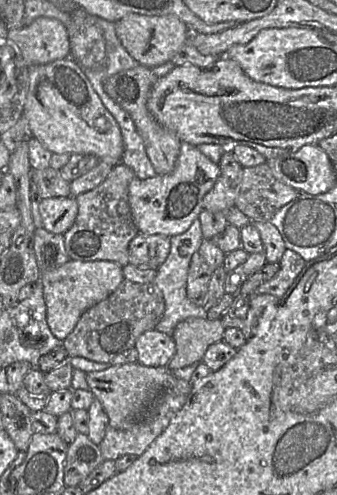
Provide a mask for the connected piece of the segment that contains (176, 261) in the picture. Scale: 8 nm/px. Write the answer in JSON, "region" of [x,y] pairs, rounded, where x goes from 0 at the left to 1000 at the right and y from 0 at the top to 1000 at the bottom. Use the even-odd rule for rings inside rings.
{"region":[[[579,444],[561,463],[537,473],[504,479],[507,507],[490,529],[466,541],[466,556],[454,568],[481,590],[490,608],[490,630],[460,667],[510,677],[522,657],[558,642],[614,642],[614,628],[576,614],[555,600],[555,558],[570,515],[585,509],[605,485],[591,444]]]}

